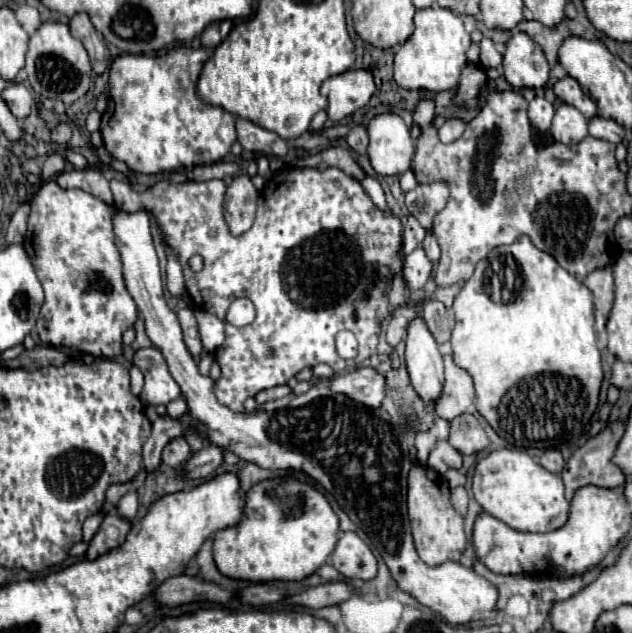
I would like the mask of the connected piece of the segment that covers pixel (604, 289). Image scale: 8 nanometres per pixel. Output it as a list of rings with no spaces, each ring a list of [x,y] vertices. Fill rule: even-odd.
[[[603,268],[601,272],[591,272],[585,278],[585,286],[595,296],[595,318],[597,318],[595,330],[599,334],[603,334],[607,318],[609,318],[611,308],[613,308],[613,300],[615,300],[615,286],[613,286],[611,268]]]

